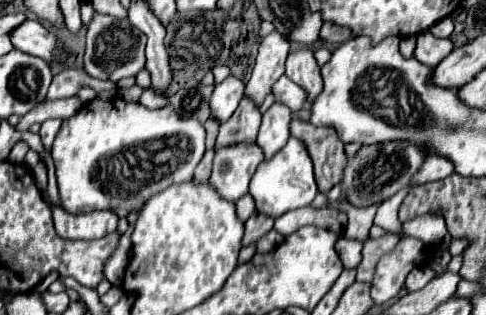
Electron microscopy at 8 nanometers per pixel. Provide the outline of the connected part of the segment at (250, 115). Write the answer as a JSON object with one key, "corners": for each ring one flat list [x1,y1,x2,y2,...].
{"corners":[[244,96,236,112,220,126,220,134,216,140,216,150,226,148,228,144,254,144,260,128,262,114,258,108]]}

